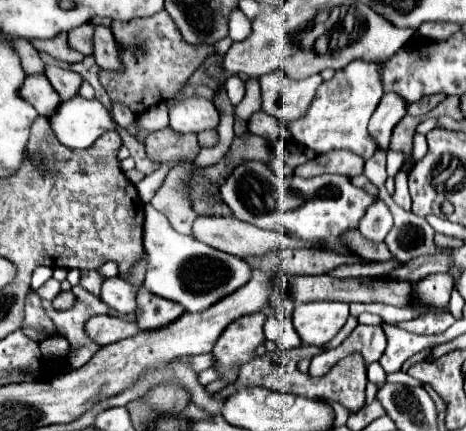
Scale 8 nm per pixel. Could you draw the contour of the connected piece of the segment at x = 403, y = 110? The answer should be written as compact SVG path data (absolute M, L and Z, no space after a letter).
M385 94L369 122L369 130L371 136L379 142L381 150L387 150L389 146L389 138L391 138L391 130L393 126L407 114L407 100L403 100L403 96L399 94Z

